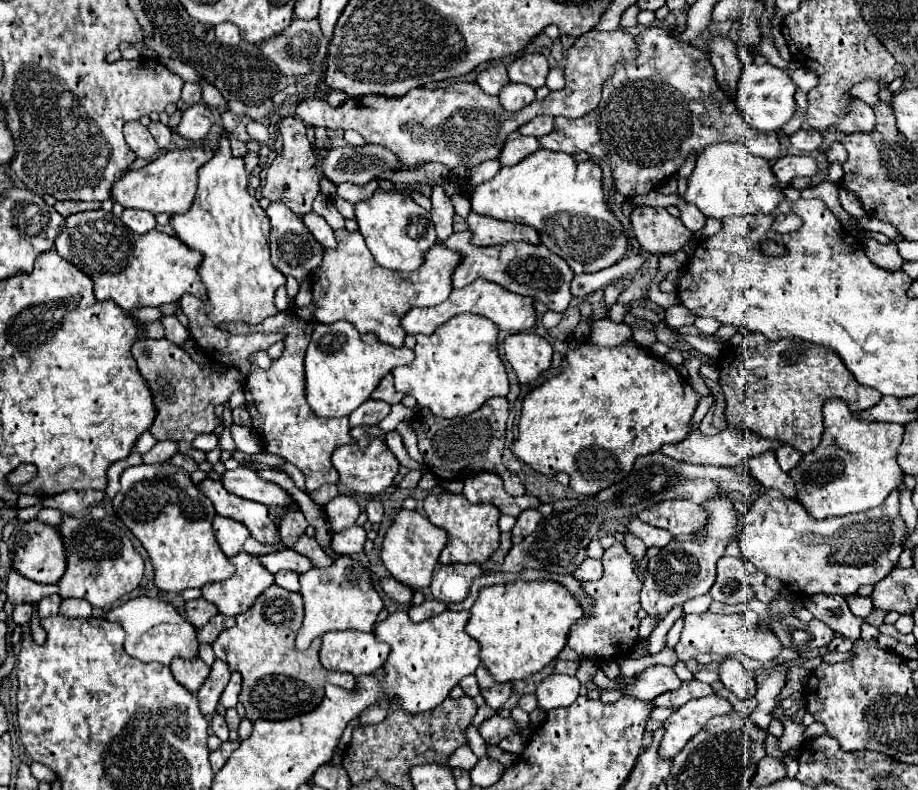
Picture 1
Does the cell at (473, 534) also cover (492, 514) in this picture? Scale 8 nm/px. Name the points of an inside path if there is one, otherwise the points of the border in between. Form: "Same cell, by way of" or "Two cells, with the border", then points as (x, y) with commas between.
Same cell, by way of (484, 526)

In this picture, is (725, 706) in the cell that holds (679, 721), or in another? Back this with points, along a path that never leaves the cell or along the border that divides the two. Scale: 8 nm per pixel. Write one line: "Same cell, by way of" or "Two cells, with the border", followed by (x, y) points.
Same cell, by way of (680, 723)

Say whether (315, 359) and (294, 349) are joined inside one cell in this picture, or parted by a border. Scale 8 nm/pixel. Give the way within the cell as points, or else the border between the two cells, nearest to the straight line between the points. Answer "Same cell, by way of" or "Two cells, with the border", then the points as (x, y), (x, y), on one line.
Two cells, with the border (320, 324), (311, 337), (311, 342), (304, 358), (303, 372), (305, 374), (307, 403), (313, 410), (313, 413), (319, 417), (349, 418)

